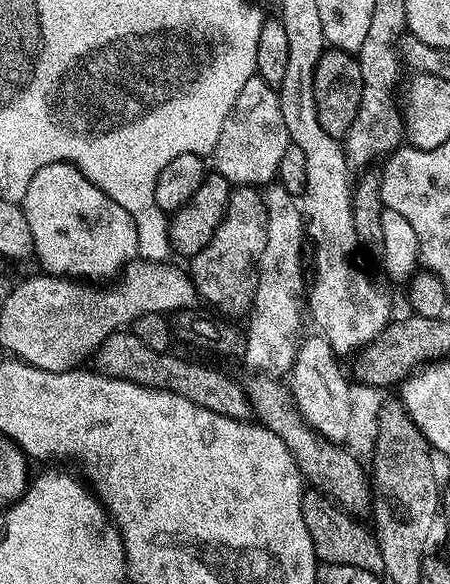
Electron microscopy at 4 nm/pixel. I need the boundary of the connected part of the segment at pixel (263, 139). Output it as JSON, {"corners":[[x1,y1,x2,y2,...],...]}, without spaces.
{"corners":[[255,75,244,83,244,87,240,87,240,95,236,95,236,103,230,114,224,119,220,139,212,154,213,168,235,186,266,187,277,178,278,164,289,145,291,144,288,127,284,127,284,115,280,115,278,89,268,84,263,77]]}

